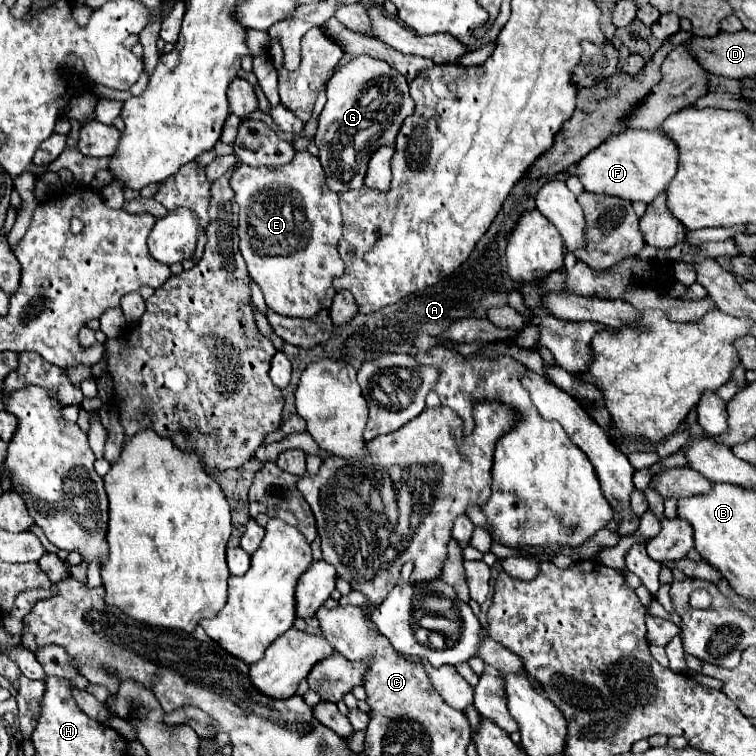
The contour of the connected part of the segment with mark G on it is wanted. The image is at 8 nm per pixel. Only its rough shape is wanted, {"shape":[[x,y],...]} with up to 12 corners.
{"shape":[[357,56],[315,134],[327,188],[361,188],[413,112],[409,82]]}

